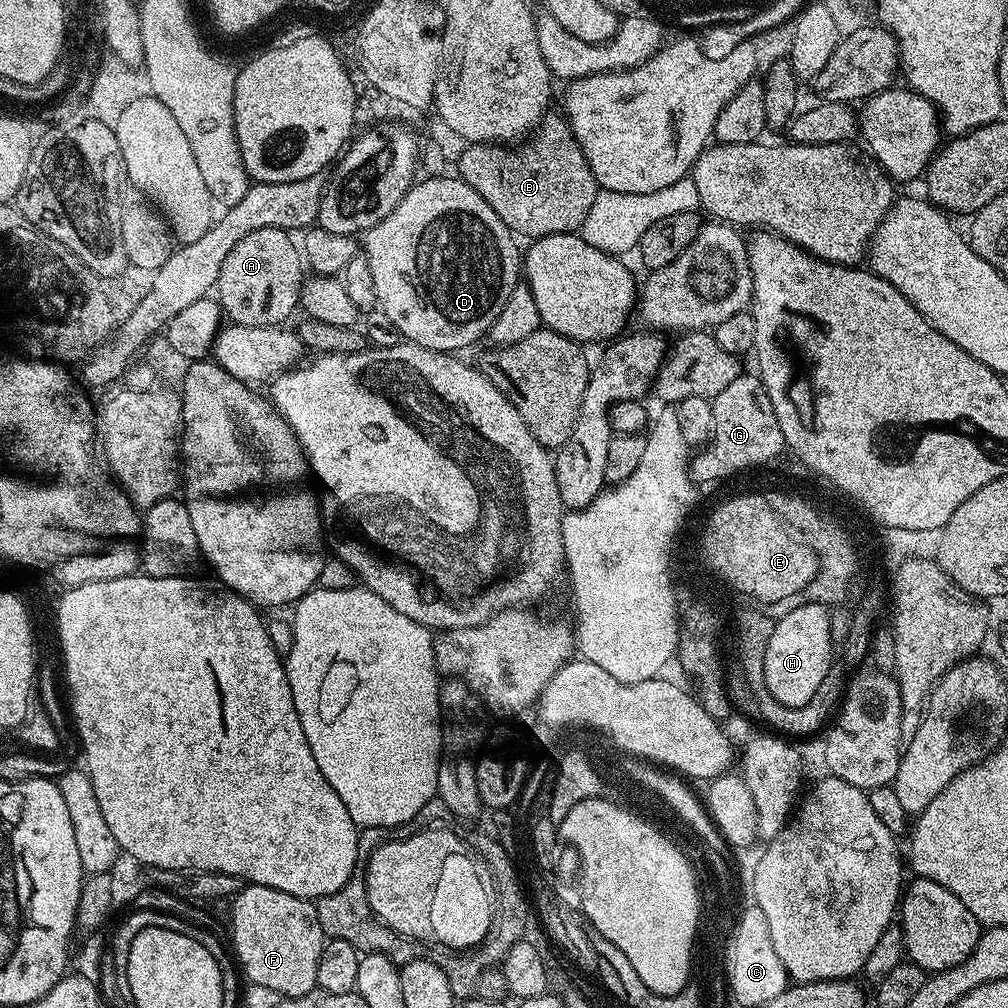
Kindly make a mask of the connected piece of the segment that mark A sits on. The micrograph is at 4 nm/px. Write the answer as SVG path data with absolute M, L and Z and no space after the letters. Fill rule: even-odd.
M266 228L254 230L247 234L227 254L221 264L221 272L217 276L215 291L220 291L218 301L223 309L223 315L233 324L242 326L262 326L275 328L283 325L284 320L292 311L297 311L300 302L300 292L304 289L306 279L306 264L302 259L301 249L291 240L287 231L280 228Z

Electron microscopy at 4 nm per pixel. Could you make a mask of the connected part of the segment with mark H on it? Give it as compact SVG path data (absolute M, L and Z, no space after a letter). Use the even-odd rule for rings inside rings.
M805 602L776 620L765 654L767 695L782 706L806 706L814 698L814 690L822 686L828 667L834 663L834 645L829 609L822 604Z

